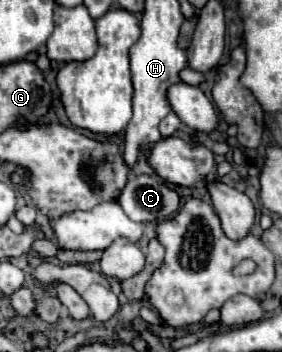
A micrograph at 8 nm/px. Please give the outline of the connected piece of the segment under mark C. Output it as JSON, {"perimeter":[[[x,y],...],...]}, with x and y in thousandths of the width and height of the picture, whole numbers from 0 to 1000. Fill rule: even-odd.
{"perimeter":[[[557,494],[465,500],[415,574],[465,625],[500,636],[599,625],[635,597],[635,551]]]}

